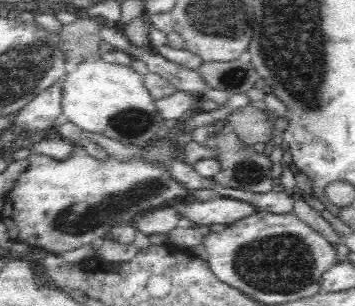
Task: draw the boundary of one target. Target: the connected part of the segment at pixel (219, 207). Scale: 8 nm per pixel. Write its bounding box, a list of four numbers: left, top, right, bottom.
[180,197,257,226]

